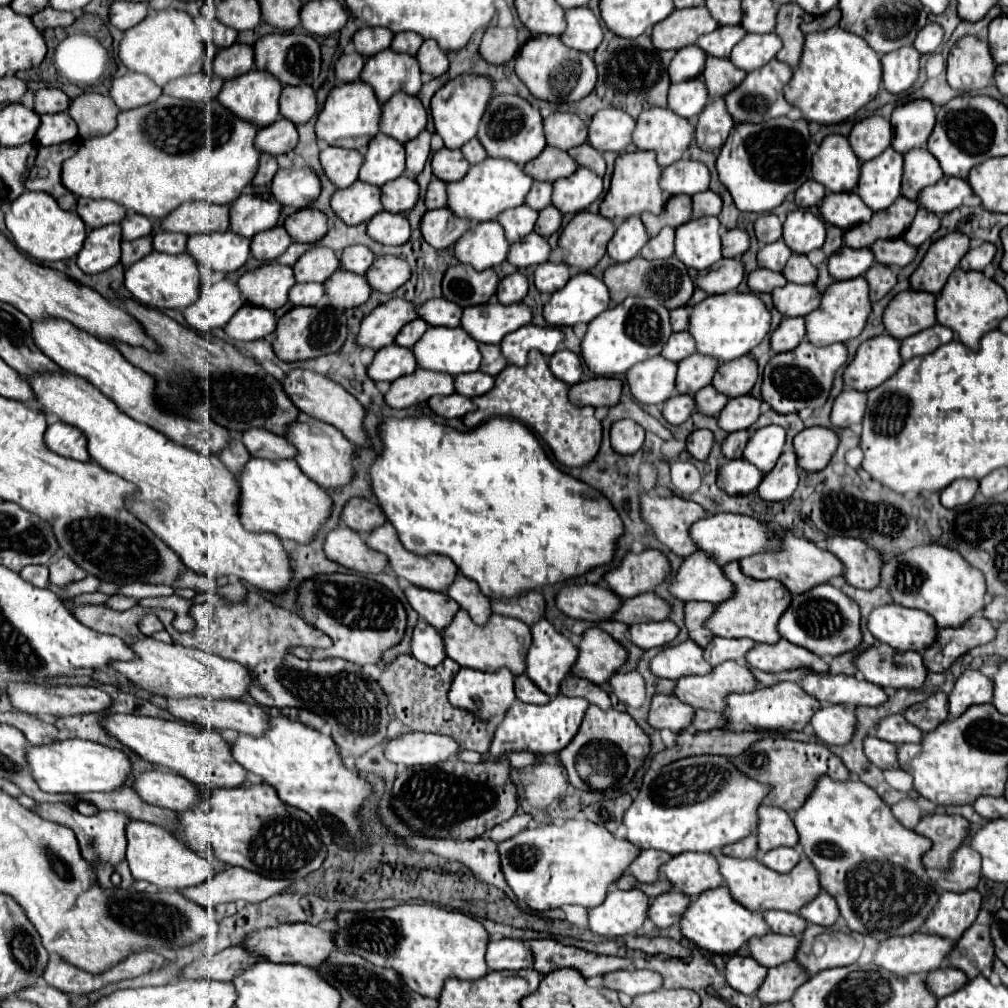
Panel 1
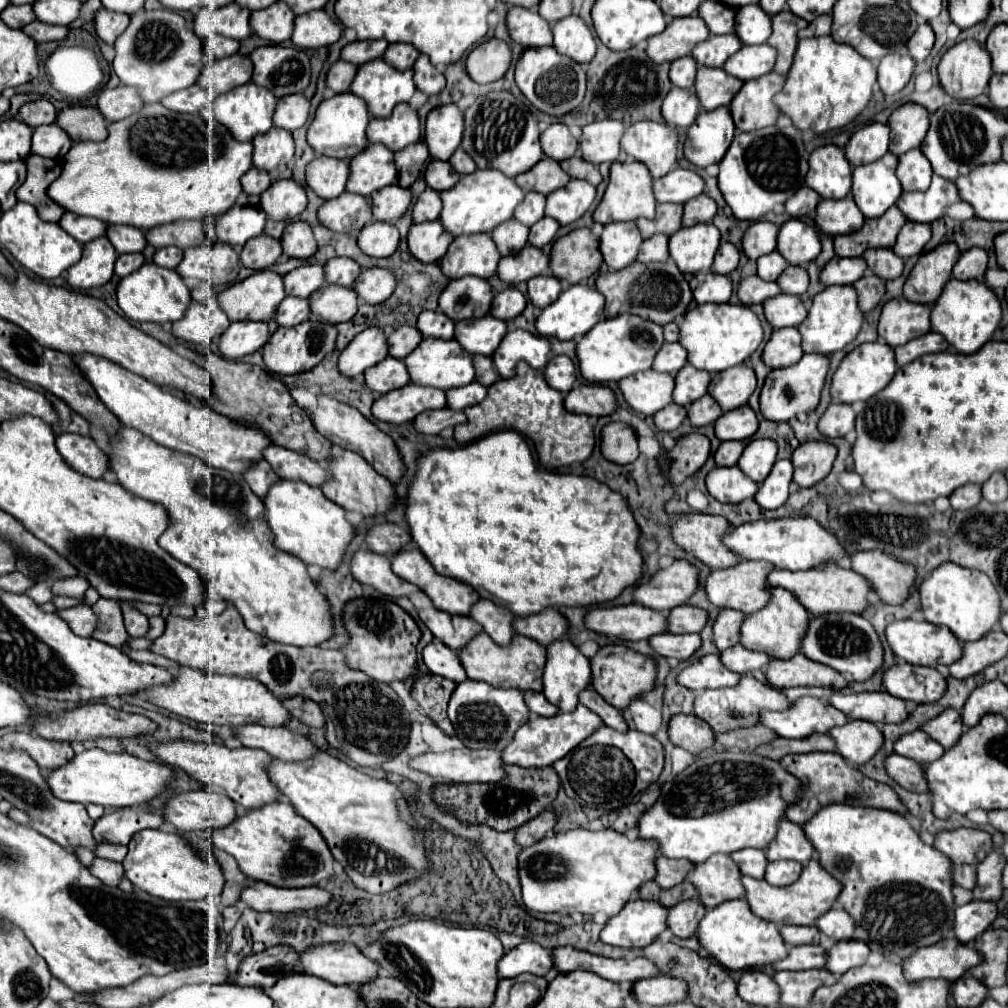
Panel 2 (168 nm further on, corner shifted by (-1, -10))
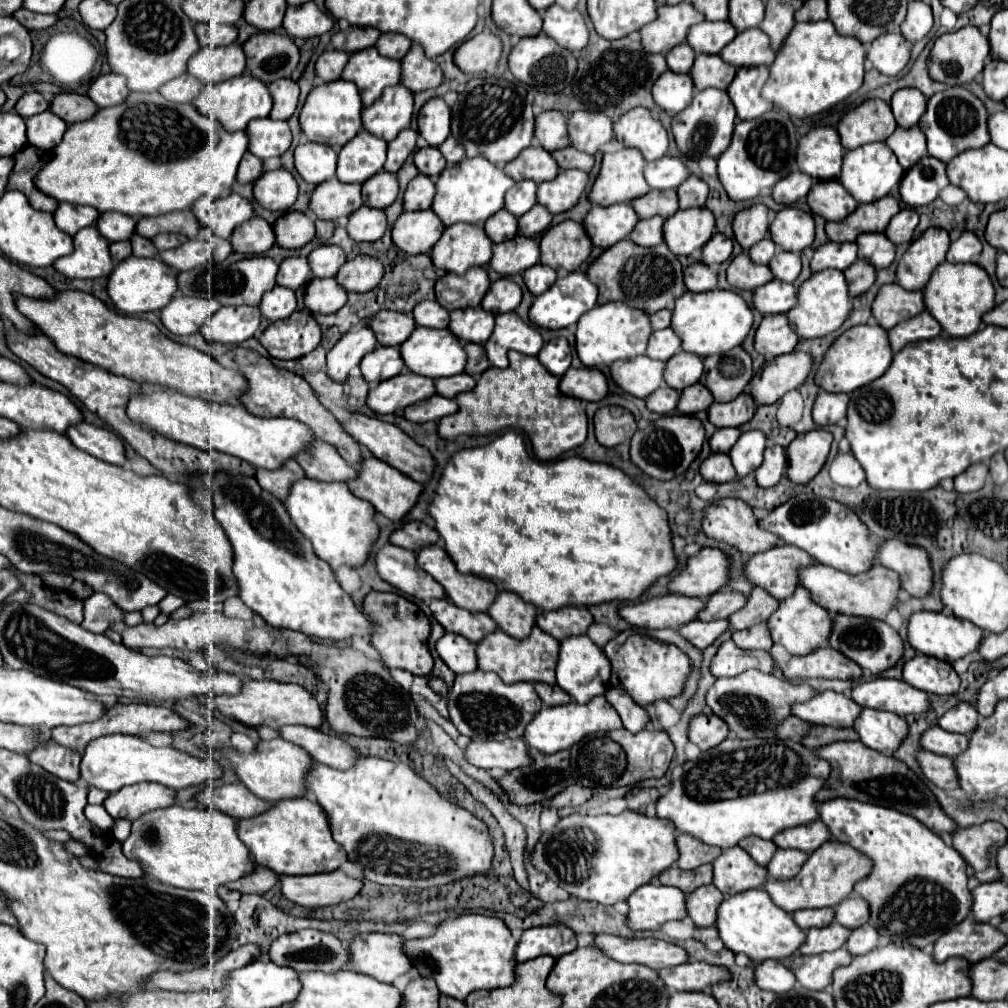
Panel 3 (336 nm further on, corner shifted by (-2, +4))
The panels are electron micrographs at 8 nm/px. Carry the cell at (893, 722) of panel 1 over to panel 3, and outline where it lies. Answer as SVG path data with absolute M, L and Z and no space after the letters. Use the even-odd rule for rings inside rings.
M939 726L927 728L919 738L923 750L929 750L941 756L949 756L949 758L955 758L957 754L961 754L967 748L967 740L969 740L967 736L951 734Z

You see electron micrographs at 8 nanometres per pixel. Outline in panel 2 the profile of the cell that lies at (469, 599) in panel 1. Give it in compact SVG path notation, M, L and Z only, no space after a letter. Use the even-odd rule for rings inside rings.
M490 600L476 602L470 610L470 618L474 618L484 628L484 632L488 632L490 638L500 646L508 646L516 634L512 628L514 614L504 606L496 606Z

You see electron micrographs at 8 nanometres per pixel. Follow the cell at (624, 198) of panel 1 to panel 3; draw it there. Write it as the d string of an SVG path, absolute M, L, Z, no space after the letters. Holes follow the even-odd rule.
M621 148L605 154L589 200L597 206L611 206L645 196L651 188L643 178L643 170L645 158L637 148Z

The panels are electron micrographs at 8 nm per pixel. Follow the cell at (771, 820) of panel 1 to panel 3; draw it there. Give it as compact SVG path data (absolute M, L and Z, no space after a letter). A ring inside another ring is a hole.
M813 820L809 824L801 824L801 826L793 826L793 828L785 828L773 838L777 848L797 848L807 854L817 850L827 840L831 840L831 834L821 820Z

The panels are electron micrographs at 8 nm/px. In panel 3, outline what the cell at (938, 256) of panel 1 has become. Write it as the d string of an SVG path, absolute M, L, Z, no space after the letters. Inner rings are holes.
M929 228L915 242L899 262L897 284L905 290L923 290L933 270L945 262L945 254L951 246L949 234L943 228Z

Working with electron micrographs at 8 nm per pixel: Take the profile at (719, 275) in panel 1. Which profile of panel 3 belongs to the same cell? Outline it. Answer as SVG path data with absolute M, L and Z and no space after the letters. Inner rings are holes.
M701 262L685 268L685 286L689 292L705 292L717 288L717 272Z

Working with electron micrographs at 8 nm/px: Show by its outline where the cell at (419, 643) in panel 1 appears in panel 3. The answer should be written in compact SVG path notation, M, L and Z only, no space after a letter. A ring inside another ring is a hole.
M445 632L437 640L437 654L441 660L455 672L455 674L465 674L477 670L477 658L475 658L475 644L469 642L463 636Z

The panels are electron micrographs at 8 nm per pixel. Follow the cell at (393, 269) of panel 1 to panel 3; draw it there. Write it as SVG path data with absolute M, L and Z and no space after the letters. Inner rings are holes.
M355 256L341 266L335 278L347 292L369 292L379 286L383 274L385 266L381 260L373 256Z

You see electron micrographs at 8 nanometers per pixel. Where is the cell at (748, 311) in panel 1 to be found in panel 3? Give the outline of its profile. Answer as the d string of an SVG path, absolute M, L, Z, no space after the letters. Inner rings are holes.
M709 290L709 292L685 292L673 310L671 328L683 340L683 350L697 356L723 354L735 346L741 346L753 326L753 312L747 302L731 290Z

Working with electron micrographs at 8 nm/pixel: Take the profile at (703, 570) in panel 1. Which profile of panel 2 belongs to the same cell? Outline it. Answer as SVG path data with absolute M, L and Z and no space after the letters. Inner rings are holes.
M742 562L738 566L726 568L726 570L714 570L708 580L706 580L706 592L708 598L716 604L716 606L724 606L724 608L734 608L734 610L742 610L746 614L754 614L756 610L762 610L768 600L770 600L770 584L768 584L768 574L772 572L772 564L770 562Z

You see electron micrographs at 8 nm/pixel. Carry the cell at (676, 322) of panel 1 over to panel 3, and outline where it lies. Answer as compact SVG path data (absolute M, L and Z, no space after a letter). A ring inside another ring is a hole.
M659 310L651 316L651 324L653 324L653 330L663 330L663 328L669 328L671 326L671 310Z

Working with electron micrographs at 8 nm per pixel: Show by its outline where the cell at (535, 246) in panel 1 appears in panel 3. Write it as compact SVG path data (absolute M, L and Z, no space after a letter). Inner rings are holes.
M515 236L501 244L493 244L493 258L489 266L503 276L513 276L539 262L539 244L527 236Z

